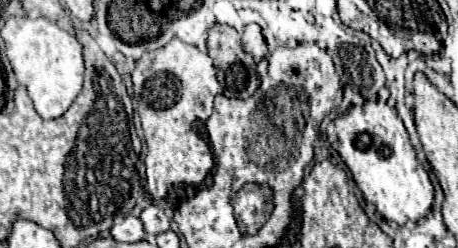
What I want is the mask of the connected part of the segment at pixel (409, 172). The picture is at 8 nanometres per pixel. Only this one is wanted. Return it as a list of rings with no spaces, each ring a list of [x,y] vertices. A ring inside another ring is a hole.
[[[365,102],[337,116],[327,126],[327,142],[339,152],[363,198],[375,204],[377,212],[399,226],[417,222],[433,204],[433,184],[427,170],[419,164],[417,152],[395,108],[385,102]]]

